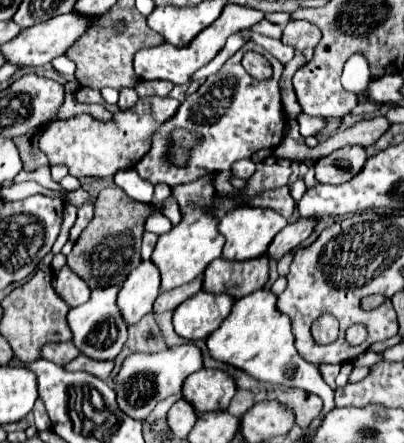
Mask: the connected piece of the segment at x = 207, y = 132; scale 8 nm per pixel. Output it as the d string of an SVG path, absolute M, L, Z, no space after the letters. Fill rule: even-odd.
M248 42L232 58L228 58L226 64L216 74L208 76L206 82L198 88L198 92L194 92L192 96L188 96L184 100L184 104L178 108L178 112L172 120L162 124L160 132L156 132L152 137L150 152L136 166L138 174L142 178L150 180L152 184L164 182L168 186L194 182L202 176L212 176L212 184L216 188L218 198L230 198L232 196L242 204L272 208L278 214L282 214L284 218L288 218L294 210L294 200L288 192L288 186L282 186L282 188L270 190L270 192L262 192L254 198L246 198L246 194L242 190L238 190L230 184L232 164L236 160L248 158L256 150L262 150L262 148L276 148L284 138L282 130L286 128L286 114L282 110L282 100L280 100L280 86L278 86L280 74L282 74L282 64L264 48L256 46L254 42ZM248 50L256 50L264 56L268 56L270 64L276 70L276 76L272 76L270 80L262 80L262 82L254 80L240 64L244 52L248 52ZM170 128L186 128L186 130L194 130L196 134L202 136L202 142L198 142L198 146L194 146L194 150L190 150L184 166L174 166L168 160Z

